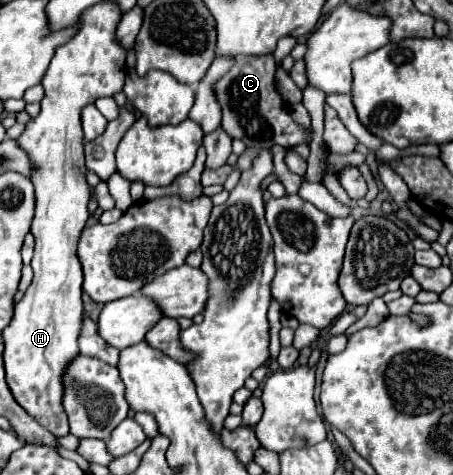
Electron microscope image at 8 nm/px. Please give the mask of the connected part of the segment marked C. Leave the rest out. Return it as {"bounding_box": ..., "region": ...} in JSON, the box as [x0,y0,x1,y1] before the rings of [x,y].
{"bounding_box":[213,56,311,148],"region":[[[273,56],[241,58],[213,86],[215,98],[223,112],[221,128],[231,138],[239,138],[253,148],[269,148],[275,144],[283,148],[293,148],[299,144],[307,144],[307,134],[311,132],[309,128],[293,122],[287,104],[275,88],[275,70],[277,66]]]}

